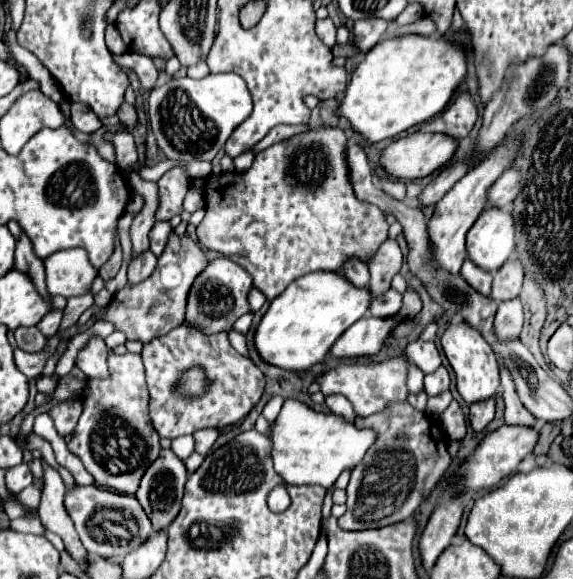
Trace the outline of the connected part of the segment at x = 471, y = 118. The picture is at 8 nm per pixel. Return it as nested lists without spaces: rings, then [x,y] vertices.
[[[469,93],[459,95],[441,115],[437,115],[433,121],[427,121],[421,131],[431,131],[431,133],[445,133],[455,139],[463,139],[471,127],[477,121],[477,107]]]

